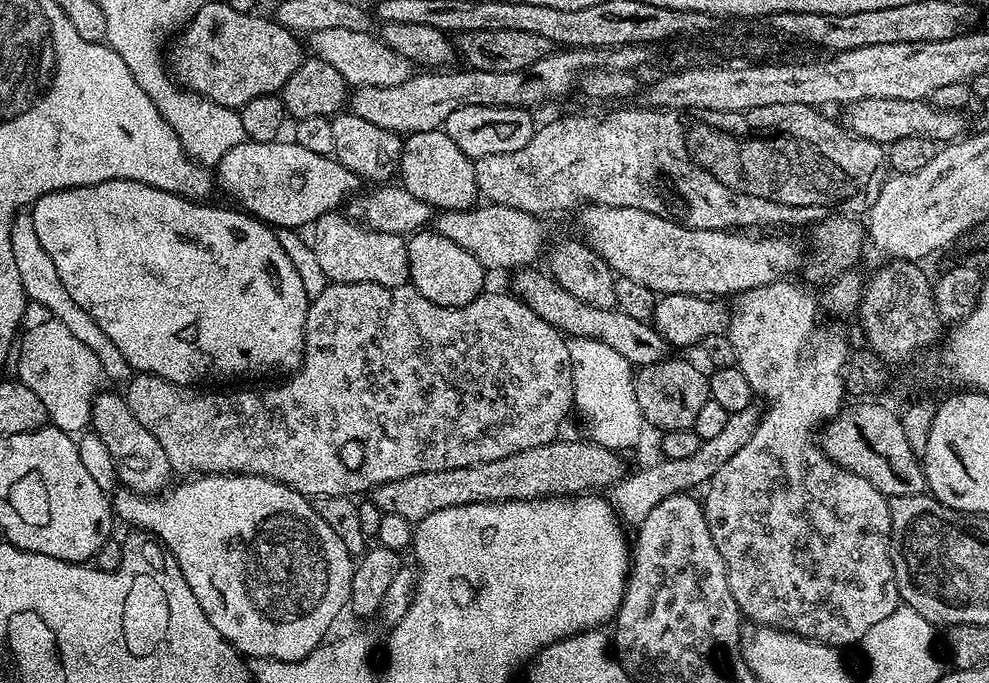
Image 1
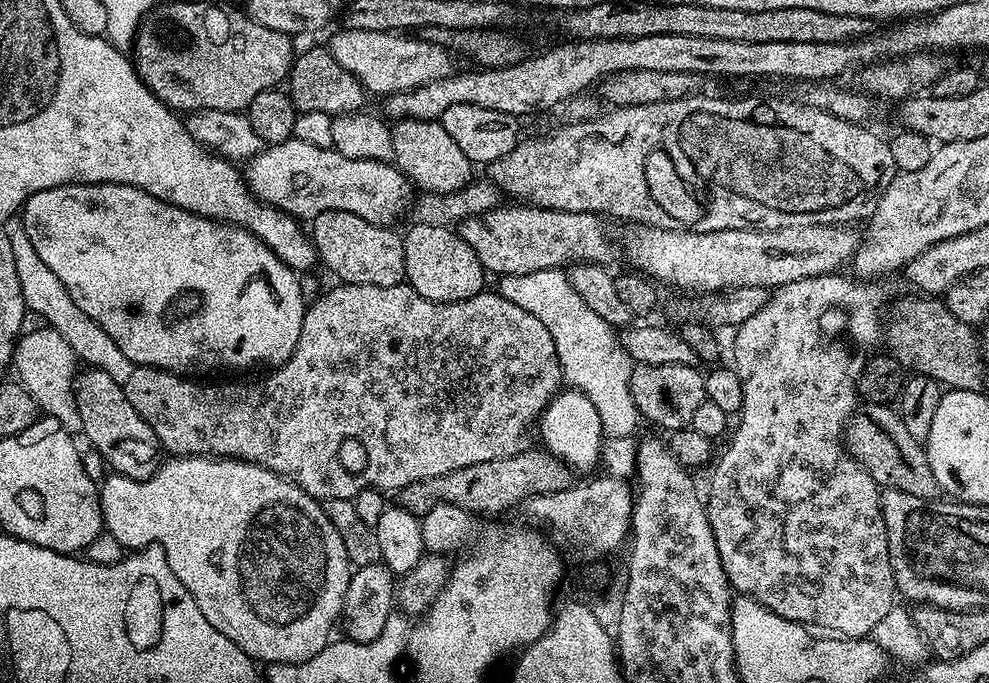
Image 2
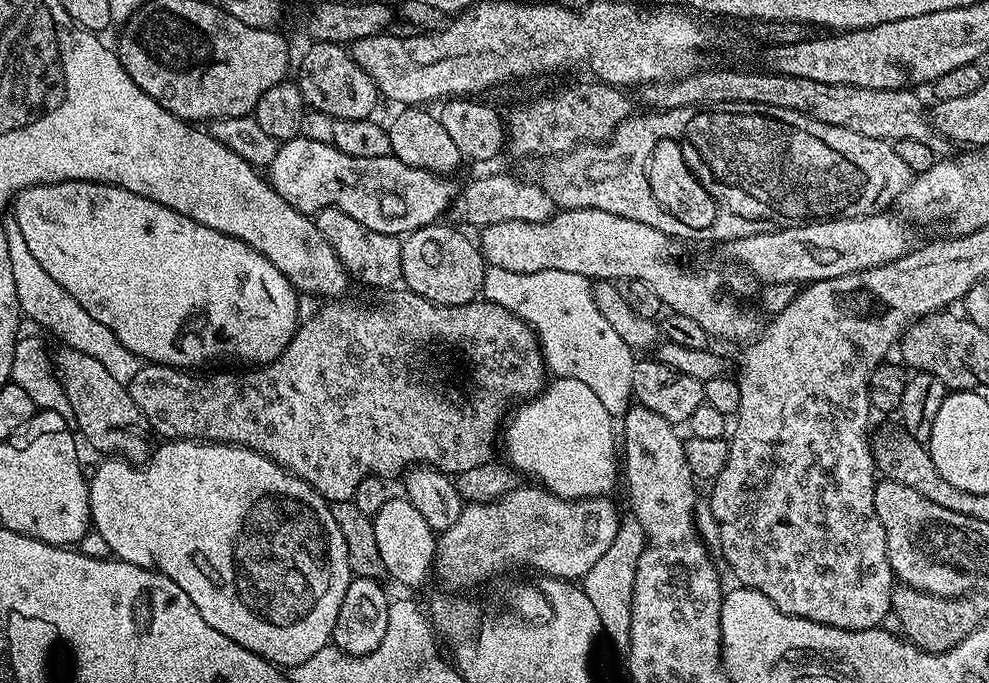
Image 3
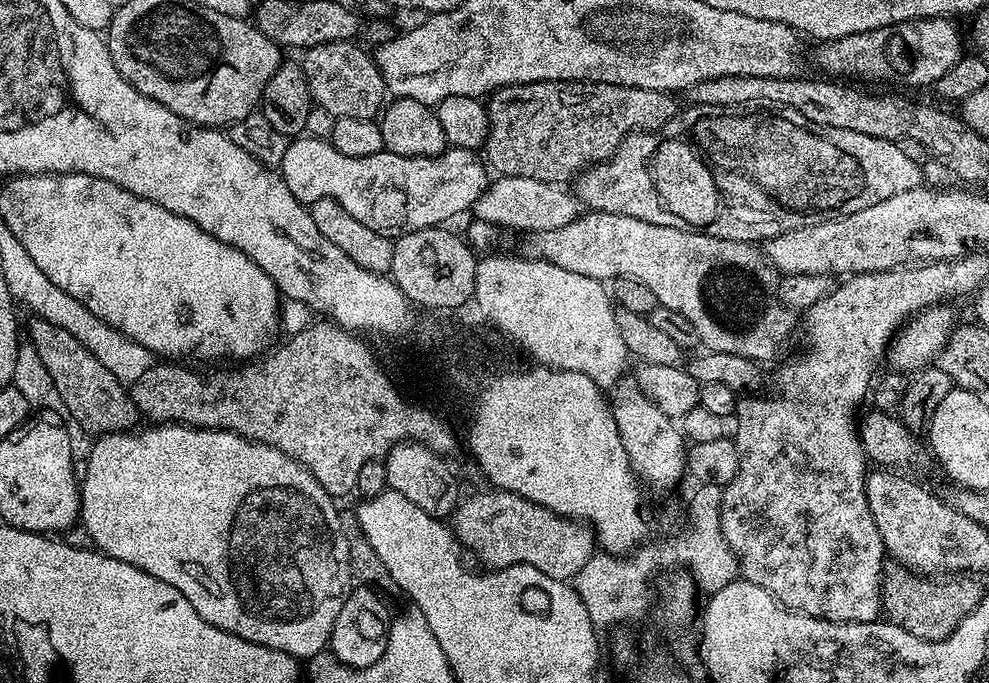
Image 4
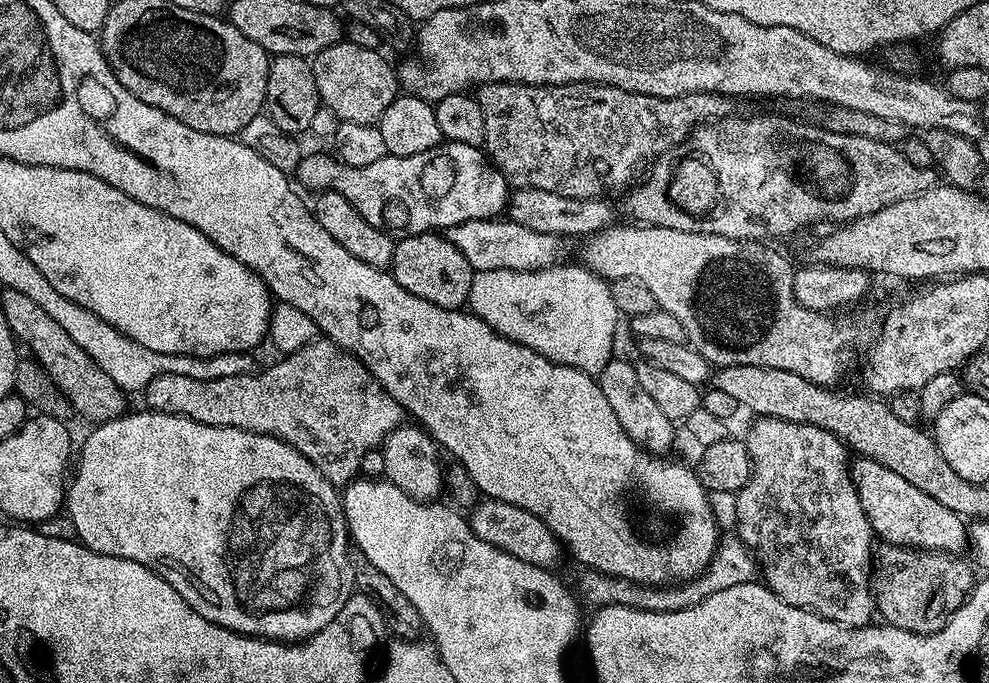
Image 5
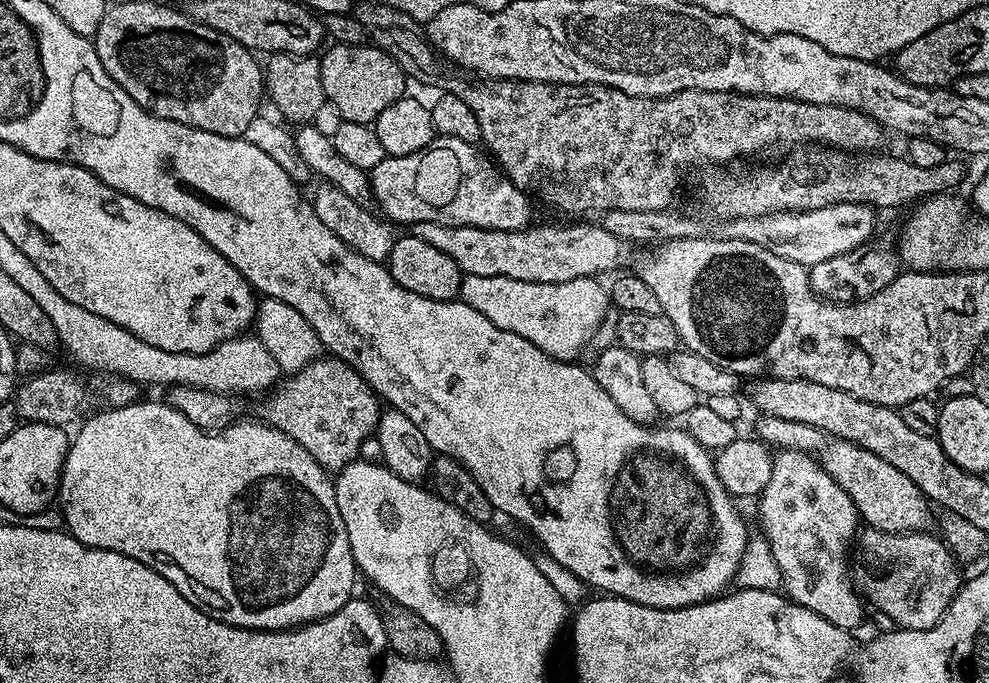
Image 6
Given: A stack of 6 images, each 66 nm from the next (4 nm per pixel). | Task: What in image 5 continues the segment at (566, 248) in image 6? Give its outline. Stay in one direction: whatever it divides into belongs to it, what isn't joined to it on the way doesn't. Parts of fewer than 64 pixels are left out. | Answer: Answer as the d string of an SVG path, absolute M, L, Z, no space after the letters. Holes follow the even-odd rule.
M507 218L495 220L471 220L447 229L447 238L451 244L458 246L458 251L470 262L473 273L482 270L522 270L533 272L543 268L554 268L561 263L564 256L565 241L554 234L542 234L530 230Z

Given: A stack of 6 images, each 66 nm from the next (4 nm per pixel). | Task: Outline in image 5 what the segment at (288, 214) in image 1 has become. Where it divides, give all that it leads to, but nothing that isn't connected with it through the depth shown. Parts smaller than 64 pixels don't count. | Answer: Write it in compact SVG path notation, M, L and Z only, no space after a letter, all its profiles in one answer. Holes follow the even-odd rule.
M453 140L441 142L433 151L422 154L386 155L378 158L378 162L361 168L346 166L332 154L328 156L305 155L294 176L297 181L300 179L306 187L313 188L313 193L330 191L342 194L342 198L346 198L346 202L350 202L354 210L358 210L358 214L362 214L362 218L370 222L370 226L378 226L389 233L404 236L447 230L471 220L495 220L507 209L510 199L508 179L496 169L495 164L488 159L487 155L480 148Z

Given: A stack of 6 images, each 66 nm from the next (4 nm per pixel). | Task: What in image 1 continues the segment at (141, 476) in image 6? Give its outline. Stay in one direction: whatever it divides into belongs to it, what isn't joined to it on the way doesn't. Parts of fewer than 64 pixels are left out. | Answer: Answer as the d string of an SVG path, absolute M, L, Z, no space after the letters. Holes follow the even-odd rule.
M200 474L195 478L188 478L185 484L177 483L169 487L158 496L138 496L134 492L120 490L111 497L112 506L117 517L120 516L126 523L132 524L137 529L143 530L156 537L169 552L175 556L182 574L186 578L186 586L194 590L194 598L198 598L198 606L210 618L210 626L222 634L226 642L230 642L236 647L236 651L245 658L257 656L258 658L278 658L286 662L294 662L306 658L314 649L325 643L328 631L332 628L332 623L340 616L343 608L349 607L352 595L350 586L352 585L352 569L354 567L354 558L342 546L342 538L318 518L314 510L312 500L304 496L301 492L295 492L293 488L287 488L277 480L267 480L264 476L241 476L239 474Z

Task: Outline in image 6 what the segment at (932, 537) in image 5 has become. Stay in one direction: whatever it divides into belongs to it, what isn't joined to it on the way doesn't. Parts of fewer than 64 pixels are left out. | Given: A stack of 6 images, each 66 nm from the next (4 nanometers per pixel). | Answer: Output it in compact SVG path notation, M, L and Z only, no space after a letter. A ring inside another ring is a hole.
M761 415L756 424L755 435L765 444L783 450L793 448L795 452L806 452L816 457L820 464L850 494L861 521L867 527L886 530L887 532L918 532L927 529L928 508L930 502L918 490L906 474L902 474L890 462L878 458L878 454L870 454L870 450L862 450L854 442L837 440L834 436L827 436L822 430L814 426L806 426L802 422L790 422L787 418Z

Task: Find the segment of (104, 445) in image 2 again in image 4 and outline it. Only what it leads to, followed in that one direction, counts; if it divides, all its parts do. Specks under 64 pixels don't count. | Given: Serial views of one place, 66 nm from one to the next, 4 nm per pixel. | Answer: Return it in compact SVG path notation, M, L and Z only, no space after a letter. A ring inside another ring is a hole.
M39 318L29 321L27 343L38 352L51 380L51 386L66 404L69 417L72 420L76 419L77 426L85 428L88 432L96 432L97 437L106 436L110 432L127 432L135 429L136 420L141 419L141 414L134 406L129 389L120 384L118 378L114 378L114 374L110 374L110 370L106 370L106 366L102 366L102 362L98 362L98 358L94 358L94 354L90 354L90 350L86 350L86 346L82 346L82 342L78 342L78 338L71 336L68 331Z

